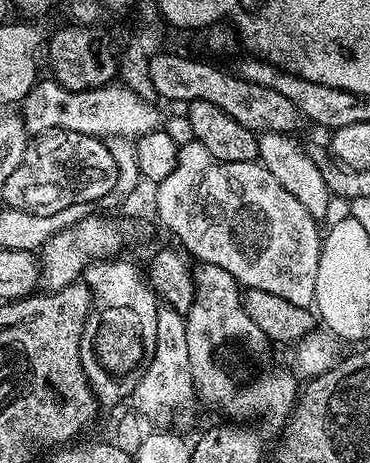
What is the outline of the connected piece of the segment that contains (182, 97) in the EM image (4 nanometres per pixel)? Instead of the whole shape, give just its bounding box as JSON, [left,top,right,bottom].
[151,54,301,132]

